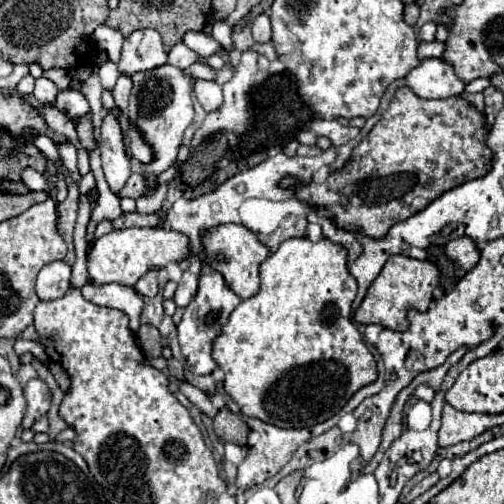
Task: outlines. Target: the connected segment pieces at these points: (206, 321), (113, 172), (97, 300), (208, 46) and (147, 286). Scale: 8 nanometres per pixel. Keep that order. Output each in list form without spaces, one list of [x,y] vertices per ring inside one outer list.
[[[203,264],[201,268],[201,276],[199,276],[199,290],[197,296],[193,298],[193,302],[185,308],[185,314],[177,326],[177,334],[179,334],[179,346],[181,352],[187,360],[187,366],[193,374],[211,374],[217,364],[211,358],[211,346],[213,346],[213,338],[221,332],[223,324],[227,322],[229,314],[233,312],[233,308],[241,302],[241,298],[227,288],[225,280],[221,278],[219,272],[211,270],[207,264]]]
[[[119,108],[109,110],[109,114],[103,118],[101,140],[99,140],[103,172],[115,194],[123,188],[123,184],[131,176],[131,158],[127,158],[127,150],[123,146],[121,122],[119,122],[121,116],[123,112]]]
[[[85,284],[81,288],[81,294],[83,294],[83,298],[87,298],[93,304],[117,308],[117,310],[123,310],[125,314],[129,314],[129,296],[133,296],[133,288],[121,286],[121,284],[105,284],[105,286]]]
[[[187,32],[185,38],[183,38],[183,42],[185,42],[197,56],[203,56],[203,58],[207,58],[207,56],[217,54],[219,50],[223,50],[223,46],[221,46],[215,38],[205,36],[203,32]]]
[[[149,270],[143,278],[139,278],[137,292],[143,296],[149,296],[149,298],[157,294],[157,270]]]

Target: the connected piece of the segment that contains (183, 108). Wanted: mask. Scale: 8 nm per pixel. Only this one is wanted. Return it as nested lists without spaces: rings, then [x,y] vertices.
[[[159,66],[151,70],[151,74],[133,74],[133,90],[129,98],[127,116],[133,122],[133,126],[139,126],[139,132],[143,138],[147,138],[147,144],[151,146],[155,158],[149,164],[141,164],[141,174],[147,180],[147,192],[153,194],[157,190],[157,178],[167,168],[171,168],[177,162],[177,150],[183,140],[185,128],[193,122],[193,78],[187,78],[183,70],[175,66]]]

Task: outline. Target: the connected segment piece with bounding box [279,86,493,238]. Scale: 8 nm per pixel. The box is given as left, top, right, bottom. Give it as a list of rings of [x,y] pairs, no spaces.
[[[403,86],[395,92],[383,118],[351,154],[351,160],[359,164],[359,176],[345,176],[343,168],[331,176],[331,184],[325,182],[327,190],[313,190],[313,180],[303,184],[295,176],[285,176],[279,186],[293,190],[295,198],[311,208],[329,210],[337,228],[383,238],[393,224],[421,212],[443,192],[491,170],[493,154],[485,144],[485,134],[485,116],[461,96],[423,100]]]

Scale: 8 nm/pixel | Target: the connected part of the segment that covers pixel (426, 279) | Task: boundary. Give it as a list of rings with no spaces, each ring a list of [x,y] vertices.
[[[391,256],[383,270],[379,272],[379,278],[375,278],[375,282],[369,286],[361,306],[355,310],[353,318],[359,324],[379,324],[383,328],[389,330],[397,330],[403,332],[409,326],[407,320],[407,312],[409,310],[419,310],[425,312],[433,300],[433,290],[439,284],[439,270],[435,268],[435,264],[431,262],[421,262],[409,256]]]

